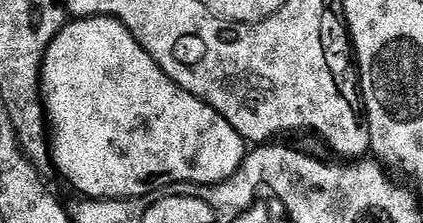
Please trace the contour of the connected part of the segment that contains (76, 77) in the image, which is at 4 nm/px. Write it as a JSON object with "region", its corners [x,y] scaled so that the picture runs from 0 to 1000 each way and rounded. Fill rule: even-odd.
{"region":[[[215,81],[177,85],[163,99],[165,108],[139,130],[104,260],[104,287],[113,296],[128,287],[128,314],[113,305],[97,332],[102,556],[90,565],[90,547],[80,547],[80,556],[52,565],[52,614],[43,628],[52,677],[80,740],[97,749],[102,767],[121,762],[128,780],[142,780],[175,848],[194,865],[189,874],[215,897],[288,897],[343,879],[357,865],[355,839],[392,816],[473,825],[496,843],[544,803],[563,767],[586,686],[586,646],[567,605],[548,587],[532,529],[475,448],[454,439],[449,422],[423,404],[418,386],[381,359],[381,318],[366,309],[366,291],[345,265],[305,175],[267,148],[265,130],[248,126],[248,103]]]}

